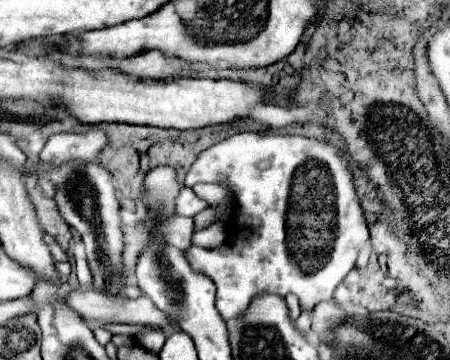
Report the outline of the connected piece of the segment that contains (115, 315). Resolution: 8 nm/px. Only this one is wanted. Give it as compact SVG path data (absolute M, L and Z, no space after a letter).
M70 290L64 294L64 302L68 308L76 310L82 320L96 320L100 326L108 324L150 324L150 326L160 326L168 328L168 316L160 312L152 300L146 296L140 296L136 300L120 300L118 296L102 294L102 292L78 292Z

